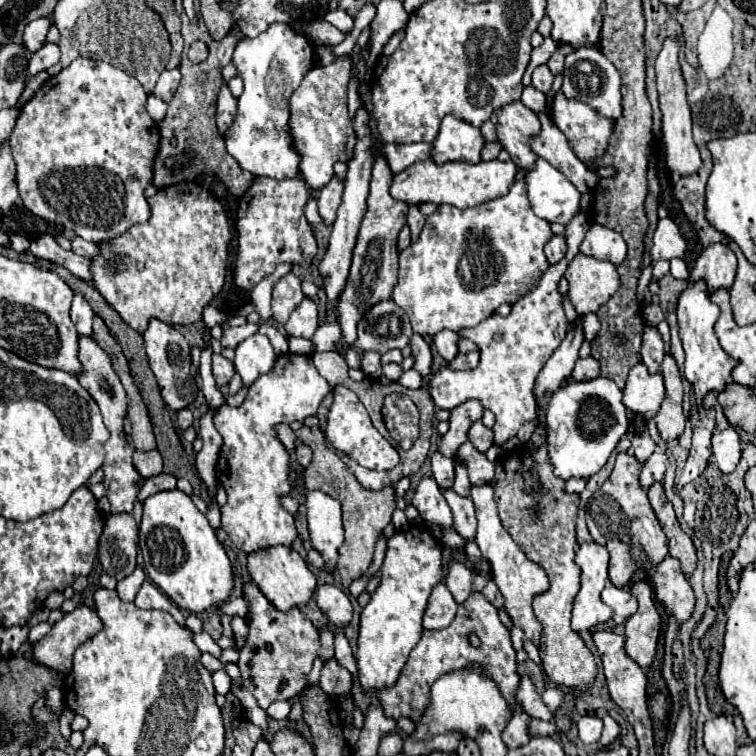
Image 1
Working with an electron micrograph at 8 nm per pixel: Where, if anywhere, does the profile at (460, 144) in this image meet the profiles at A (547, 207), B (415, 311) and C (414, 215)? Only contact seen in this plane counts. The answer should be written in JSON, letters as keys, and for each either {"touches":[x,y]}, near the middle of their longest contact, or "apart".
{"A":"apart","B":"apart","C":"apart"}

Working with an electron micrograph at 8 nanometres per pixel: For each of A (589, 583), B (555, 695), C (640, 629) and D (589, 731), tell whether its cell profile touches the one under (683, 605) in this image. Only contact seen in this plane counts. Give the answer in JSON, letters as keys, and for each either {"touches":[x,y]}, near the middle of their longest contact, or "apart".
{"A":"apart","B":"apart","C":{"touches":[653,591]},"D":"apart"}

